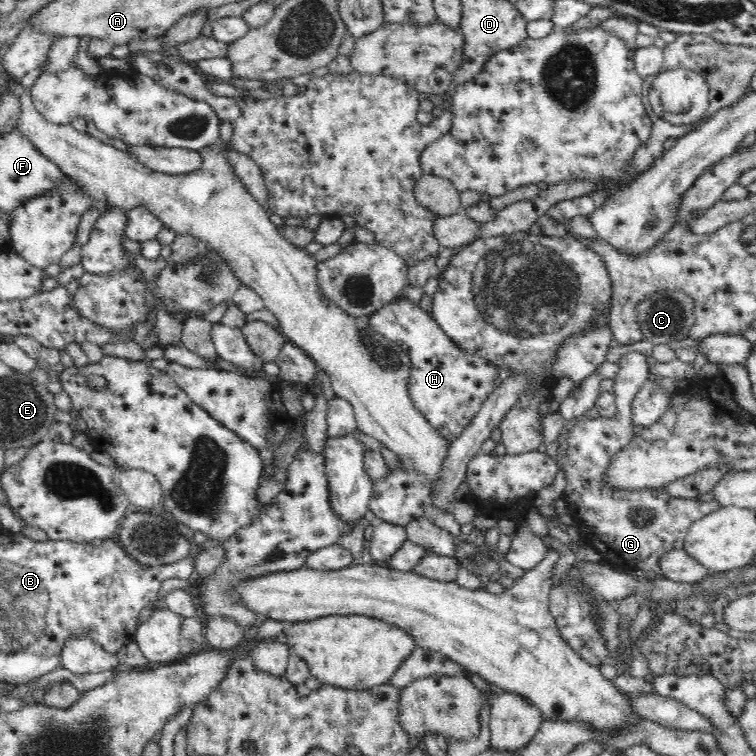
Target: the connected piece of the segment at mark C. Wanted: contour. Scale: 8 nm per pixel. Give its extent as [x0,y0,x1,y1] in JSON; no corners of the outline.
[635,289,696,346]

